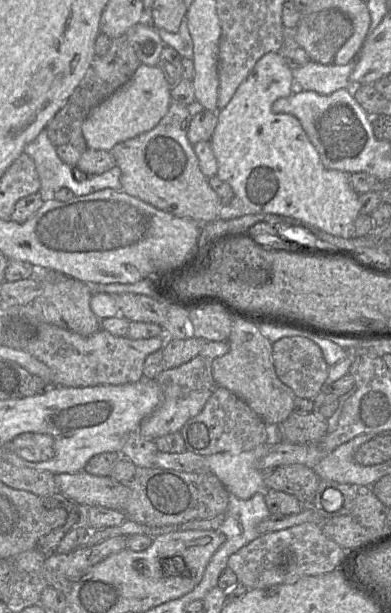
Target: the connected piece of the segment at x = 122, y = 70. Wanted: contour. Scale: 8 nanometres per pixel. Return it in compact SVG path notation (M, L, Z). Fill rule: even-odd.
M126 35L111 40L110 48L101 57L95 57L77 88L66 104L48 123L47 135L53 146L72 145L80 151L87 149L82 134L82 124L91 111L121 89L133 76L140 65L135 50Z

